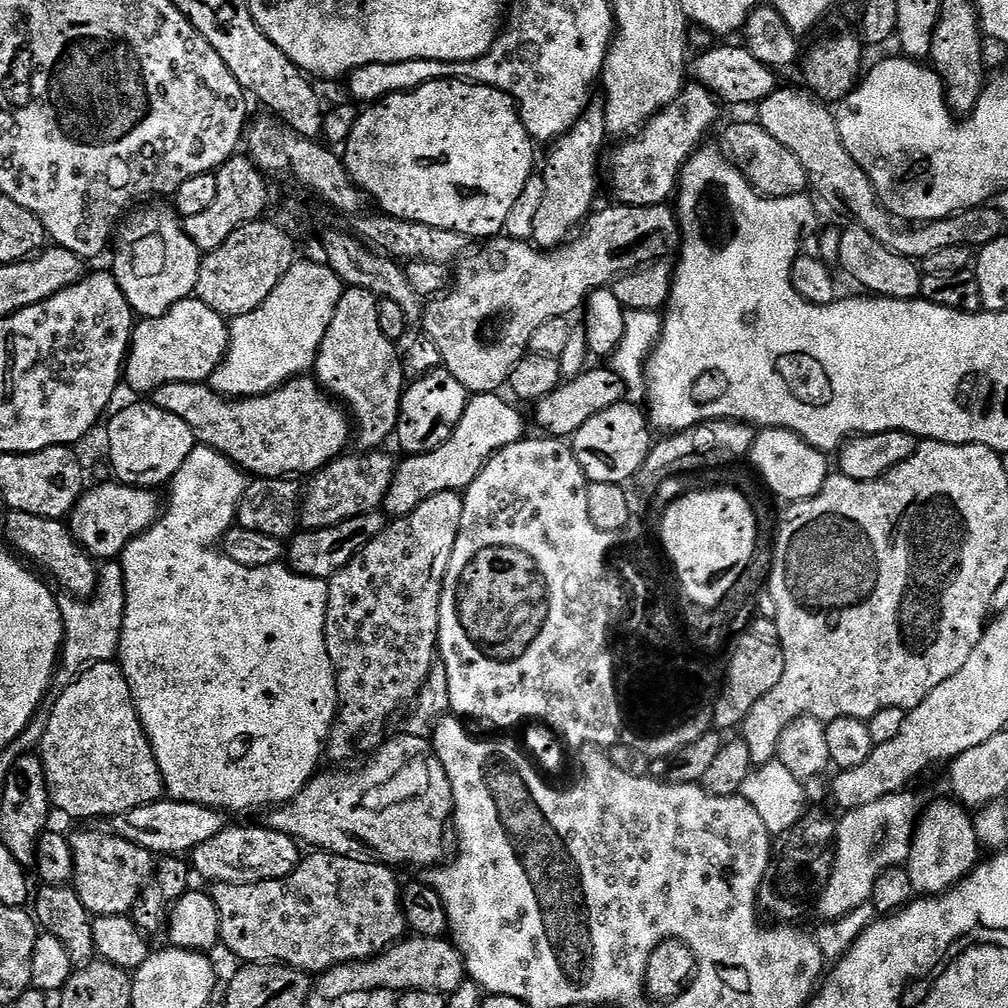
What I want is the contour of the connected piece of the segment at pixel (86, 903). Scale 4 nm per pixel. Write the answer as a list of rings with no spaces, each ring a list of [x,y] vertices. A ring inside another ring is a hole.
[[[88,828],[85,832],[71,833],[70,839],[74,856],[71,883],[85,910],[93,917],[131,913],[142,890],[151,881],[154,871],[153,853],[111,830],[99,832],[96,828]]]

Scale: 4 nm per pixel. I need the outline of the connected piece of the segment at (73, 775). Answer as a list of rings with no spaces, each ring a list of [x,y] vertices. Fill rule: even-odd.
[[[90,663],[80,672],[68,689],[58,698],[49,715],[49,725],[46,726],[45,736],[38,745],[38,755],[44,762],[44,773],[48,783],[48,796],[57,809],[61,808],[68,816],[105,816],[111,818],[122,814],[126,810],[134,810],[138,806],[153,804],[155,800],[165,795],[164,779],[158,770],[158,762],[154,758],[154,750],[150,746],[148,736],[140,721],[140,715],[136,713],[136,704],[132,701],[132,691],[128,685],[128,679],[124,676],[124,669],[119,663]]]

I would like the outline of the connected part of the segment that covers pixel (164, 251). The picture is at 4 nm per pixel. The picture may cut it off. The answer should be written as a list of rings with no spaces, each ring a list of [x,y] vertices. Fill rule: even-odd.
[[[175,207],[144,208],[119,225],[110,271],[137,317],[161,316],[196,291],[202,253],[186,234]]]

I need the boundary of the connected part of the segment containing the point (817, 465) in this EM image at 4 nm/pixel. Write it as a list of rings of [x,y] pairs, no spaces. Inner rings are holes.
[[[766,428],[757,431],[747,459],[752,460],[757,474],[764,479],[765,486],[774,495],[788,500],[787,502],[817,496],[830,475],[829,457],[802,440],[797,432],[791,432],[785,428]]]

